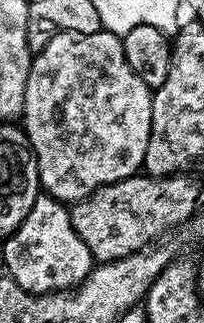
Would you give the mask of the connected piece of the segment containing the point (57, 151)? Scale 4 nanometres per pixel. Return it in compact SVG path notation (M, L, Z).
M104 30L96 32L95 34L71 34L70 32L60 32L55 34L55 38L51 38L51 42L47 42L47 46L43 46L41 52L36 53L33 57L33 65L29 71L29 77L27 78L27 90L25 91L25 110L23 113L23 131L25 137L29 139L29 146L33 150L33 157L37 159L37 173L41 179L41 188L44 189L48 195L54 196L55 199L62 202L76 202L79 200L86 200L89 195L95 190L99 190L103 186L108 184L114 184L120 180L126 180L132 176L138 175L142 171L145 155L147 154L147 142L151 138L151 114L153 113L153 93L154 89L147 86L147 82L143 82L143 78L139 78L139 74L135 74L135 70L131 70L131 65L127 62L127 54L123 54L123 39L117 36L113 32L106 32Z

